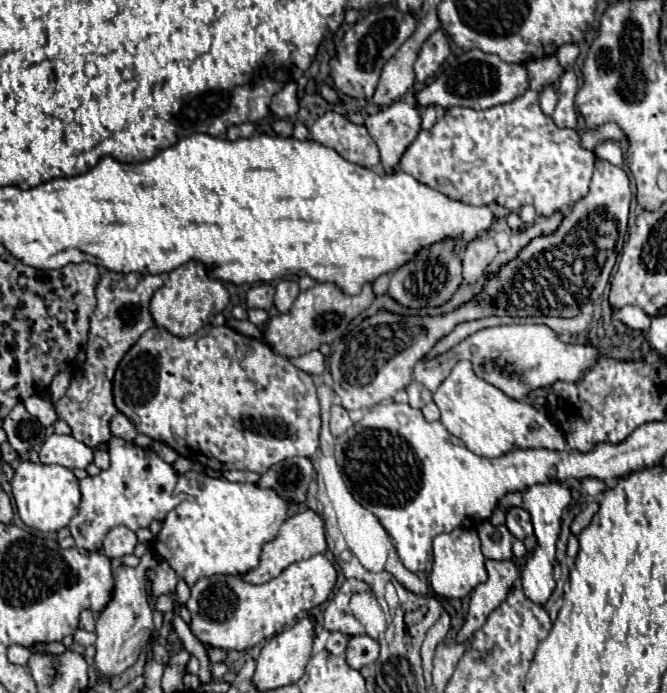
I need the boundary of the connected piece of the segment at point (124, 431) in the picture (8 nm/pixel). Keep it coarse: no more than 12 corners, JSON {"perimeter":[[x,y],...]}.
{"perimeter":[[121,413],[111,423],[111,435],[133,441],[135,425]]}

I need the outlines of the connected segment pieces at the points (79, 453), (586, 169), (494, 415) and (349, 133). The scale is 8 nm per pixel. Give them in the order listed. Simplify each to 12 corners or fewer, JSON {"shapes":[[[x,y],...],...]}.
{"shapes":[[[51,435],[39,459],[67,469],[93,463],[93,449],[71,435]],[[557,57],[485,111],[451,107],[399,169],[449,199],[533,205],[585,197],[595,165],[540,109]],[[453,367],[433,393],[469,451],[567,447],[533,405]],[[327,111],[311,137],[333,147],[351,163],[379,165],[367,129],[341,113]]]}

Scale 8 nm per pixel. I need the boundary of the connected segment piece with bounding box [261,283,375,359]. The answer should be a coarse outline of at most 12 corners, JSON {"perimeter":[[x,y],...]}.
{"perimeter":[[333,283],[299,293],[261,339],[295,359],[347,331],[373,285],[345,295]]}

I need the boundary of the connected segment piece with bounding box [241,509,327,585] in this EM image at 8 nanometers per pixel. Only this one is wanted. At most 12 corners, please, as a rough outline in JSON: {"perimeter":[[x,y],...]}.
{"perimeter":[[305,509],[265,543],[251,585],[327,549],[323,519]]}

